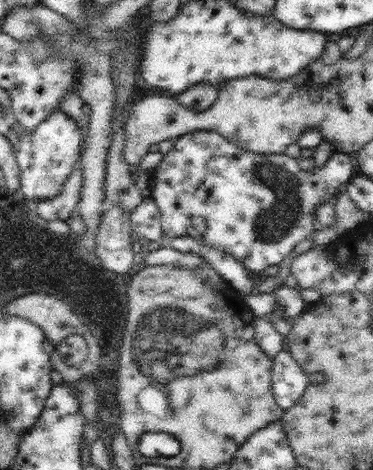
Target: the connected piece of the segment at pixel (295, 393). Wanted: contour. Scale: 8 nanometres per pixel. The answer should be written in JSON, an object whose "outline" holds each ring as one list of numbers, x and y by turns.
{"outline":[[287,349,272,358,271,377,275,401,284,410,298,403,309,383,308,375]]}

